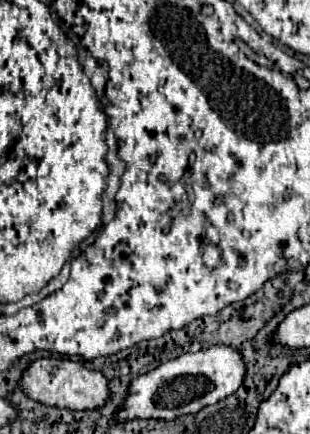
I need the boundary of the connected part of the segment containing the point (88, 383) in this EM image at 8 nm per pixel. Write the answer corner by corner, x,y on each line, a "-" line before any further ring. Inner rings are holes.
37,358
33,360
19,378
19,388
25,396
29,396
35,402
57,406
57,408
69,408
69,410
87,410
87,408
99,408
105,404
109,390
107,390
107,378
101,372
87,370
83,364
67,360
67,358

